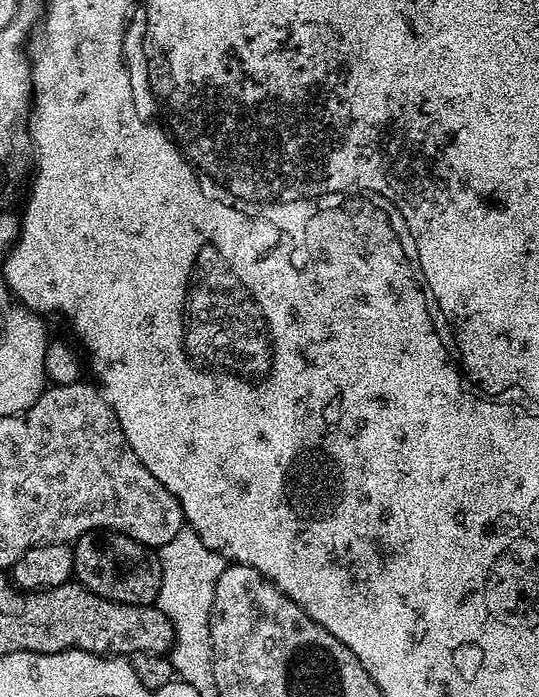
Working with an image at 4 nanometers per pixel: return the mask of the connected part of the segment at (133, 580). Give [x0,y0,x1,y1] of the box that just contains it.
[72,532,162,605]

